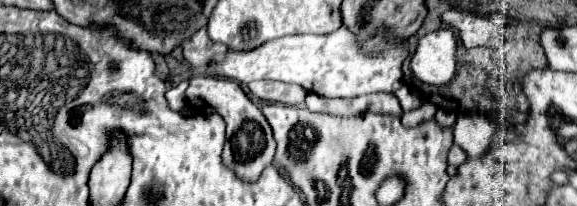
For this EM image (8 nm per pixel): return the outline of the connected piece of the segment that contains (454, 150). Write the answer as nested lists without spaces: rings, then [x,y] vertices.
[[[453,144],[448,153],[447,163],[449,165],[458,167],[460,166],[460,164],[464,163],[466,159],[466,153],[462,149],[460,149],[458,145]]]

